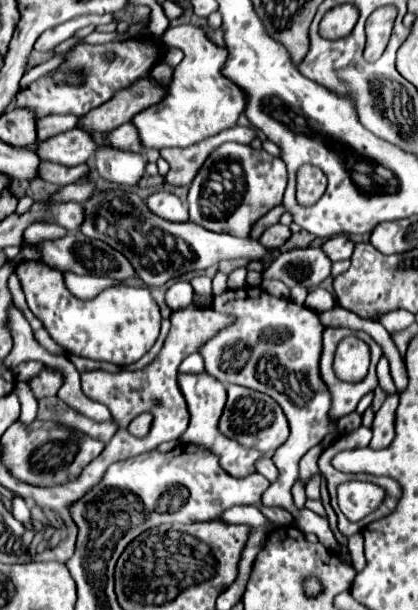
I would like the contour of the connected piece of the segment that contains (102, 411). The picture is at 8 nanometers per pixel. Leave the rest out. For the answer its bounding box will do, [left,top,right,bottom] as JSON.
[57,356,111,422]

